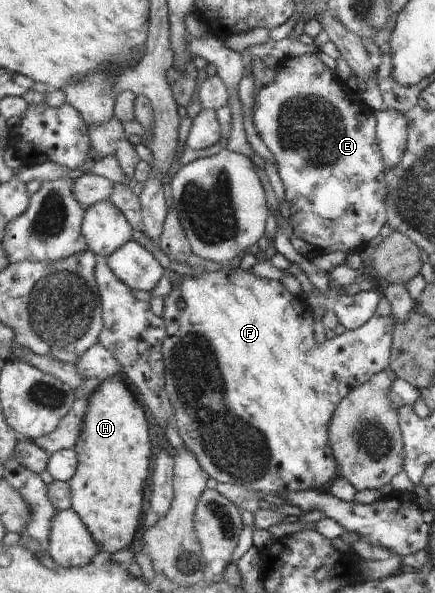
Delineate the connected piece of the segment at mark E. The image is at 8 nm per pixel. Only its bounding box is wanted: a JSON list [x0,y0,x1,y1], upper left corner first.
[253,54,386,255]

